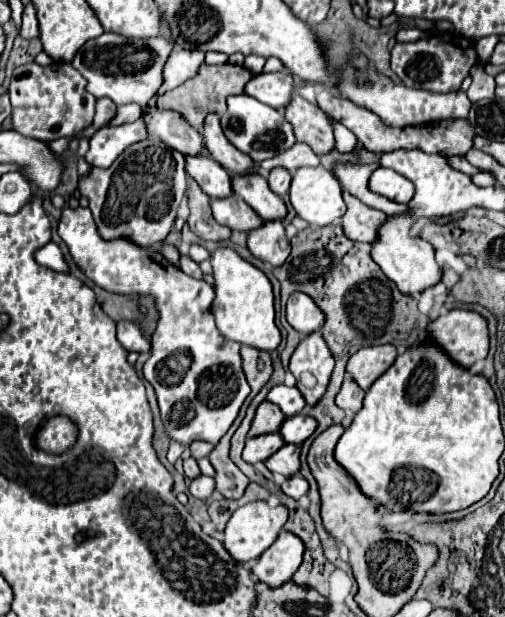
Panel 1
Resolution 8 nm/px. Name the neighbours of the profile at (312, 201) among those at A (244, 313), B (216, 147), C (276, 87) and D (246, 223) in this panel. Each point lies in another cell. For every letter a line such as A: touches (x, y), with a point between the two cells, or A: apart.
A: apart
B: apart
C: apart
D: apart

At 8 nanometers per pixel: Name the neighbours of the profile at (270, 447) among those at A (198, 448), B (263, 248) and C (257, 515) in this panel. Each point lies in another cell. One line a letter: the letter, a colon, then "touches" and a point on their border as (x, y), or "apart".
A: apart
B: apart
C: apart

